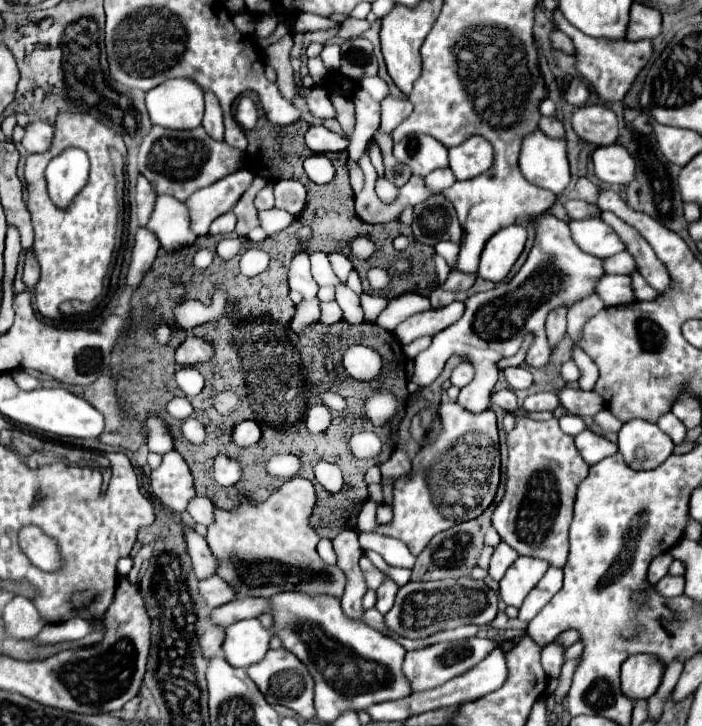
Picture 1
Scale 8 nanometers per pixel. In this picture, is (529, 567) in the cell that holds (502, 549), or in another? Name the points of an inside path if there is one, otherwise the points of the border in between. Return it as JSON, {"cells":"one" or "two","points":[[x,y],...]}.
{"cells":"two","points":[[499,582],[504,578],[510,565],[519,556]]}

